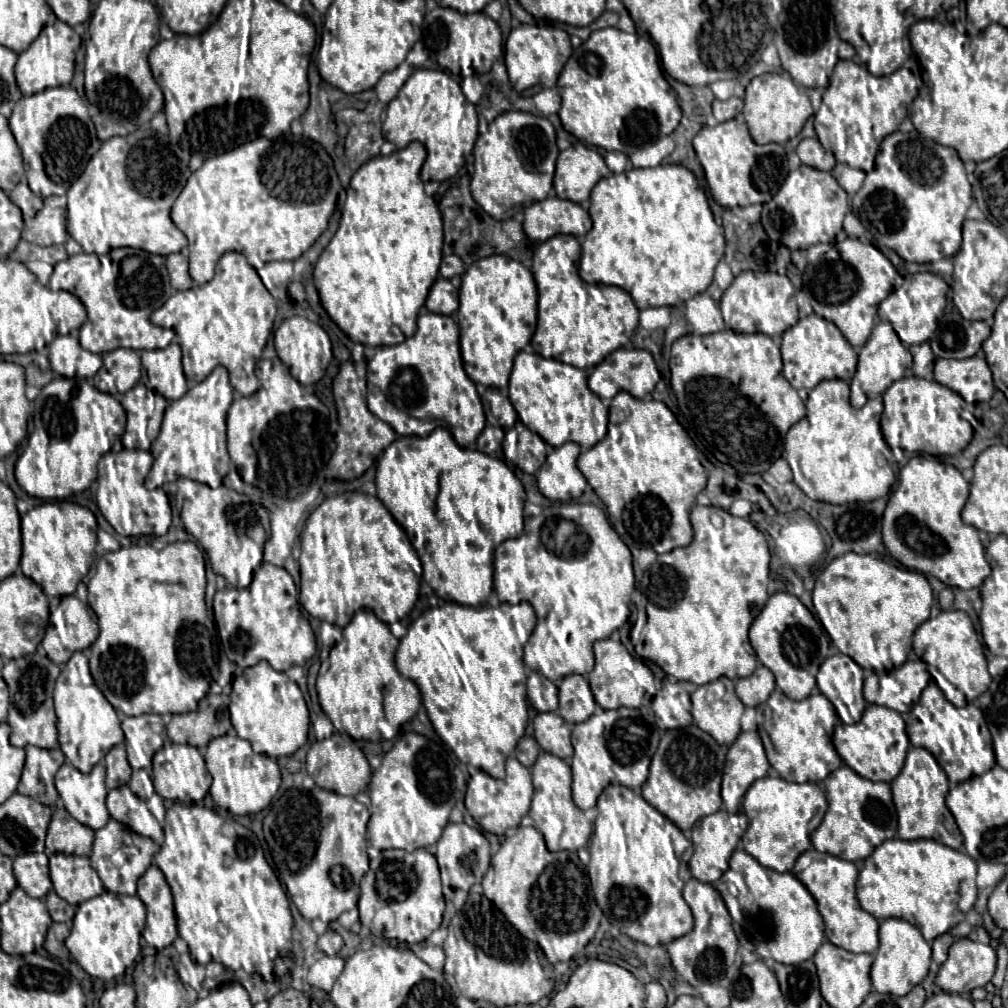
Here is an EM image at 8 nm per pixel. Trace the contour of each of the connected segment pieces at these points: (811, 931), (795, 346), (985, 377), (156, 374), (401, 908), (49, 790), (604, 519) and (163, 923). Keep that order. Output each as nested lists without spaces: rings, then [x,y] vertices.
[[[735,850],[729,870],[715,882],[733,918],[739,944],[757,952],[765,962],[799,964],[809,958],[824,941],[825,924],[809,890],[791,874],[779,874],[761,866],[745,850]]]
[[[817,314],[799,320],[783,334],[781,354],[783,354],[783,374],[789,380],[789,384],[797,390],[799,388],[811,390],[821,380],[829,380],[829,378],[841,378],[849,382],[857,368],[857,354],[851,348],[851,344],[843,338],[843,334],[833,322]]]
[[[973,356],[965,360],[935,360],[935,380],[957,392],[965,402],[989,402],[993,396],[991,370],[983,356]]]
[[[171,342],[163,350],[143,350],[141,360],[147,372],[147,388],[161,392],[167,400],[179,400],[189,390],[177,342]]]
[[[419,848],[413,852],[415,854],[415,874],[417,874],[417,888],[407,896],[407,900],[403,902],[391,902],[391,912],[393,912],[393,926],[383,930],[383,938],[395,938],[407,944],[417,944],[423,942],[433,930],[437,930],[441,926],[443,920],[443,912],[445,912],[445,900],[441,894],[441,878],[439,878],[439,868],[437,868],[437,860],[435,856],[425,850]]]
[[[25,746],[27,760],[17,792],[29,796],[45,806],[53,806],[59,798],[53,778],[57,770],[65,764],[65,756],[59,748],[43,750],[37,746]]]
[[[553,504],[525,522],[519,538],[505,540],[495,550],[493,586],[501,602],[527,600],[537,614],[537,626],[525,644],[523,661],[529,670],[557,682],[569,674],[589,674],[594,668],[593,642],[609,638],[629,618],[635,588],[629,548],[613,530],[606,512],[595,504]]]
[[[149,866],[137,882],[137,896],[147,908],[147,924],[143,930],[145,940],[157,950],[173,944],[177,938],[177,922],[173,910],[171,888],[157,866]]]

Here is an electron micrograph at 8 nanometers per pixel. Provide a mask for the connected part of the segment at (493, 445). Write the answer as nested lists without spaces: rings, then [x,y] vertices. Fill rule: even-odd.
[[[487,426],[481,436],[477,438],[477,450],[483,452],[483,454],[493,454],[501,442],[503,442],[503,436],[505,432],[501,428],[493,428],[493,426]]]

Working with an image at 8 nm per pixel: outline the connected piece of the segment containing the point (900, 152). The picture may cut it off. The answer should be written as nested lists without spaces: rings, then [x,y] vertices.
[[[897,130],[881,142],[874,169],[863,174],[865,178],[861,190],[855,196],[849,196],[851,208],[861,224],[873,234],[879,246],[887,246],[895,250],[903,260],[917,264],[937,262],[957,254],[961,248],[961,226],[973,198],[963,162],[953,148],[941,146],[929,138],[919,136],[917,132],[903,134]]]

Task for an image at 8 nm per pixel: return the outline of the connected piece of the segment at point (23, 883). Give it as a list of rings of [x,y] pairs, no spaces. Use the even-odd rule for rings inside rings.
[[[31,852],[25,856],[17,856],[13,860],[13,872],[17,884],[33,898],[45,898],[45,894],[51,890],[47,854]]]

